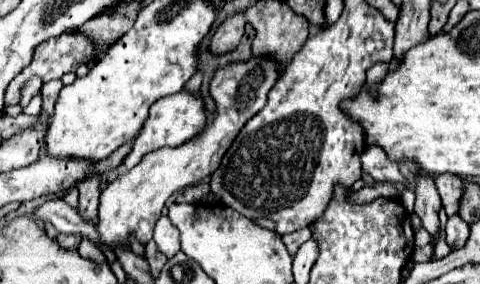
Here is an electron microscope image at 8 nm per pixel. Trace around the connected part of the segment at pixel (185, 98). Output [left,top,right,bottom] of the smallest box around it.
[124,90,206,170]

